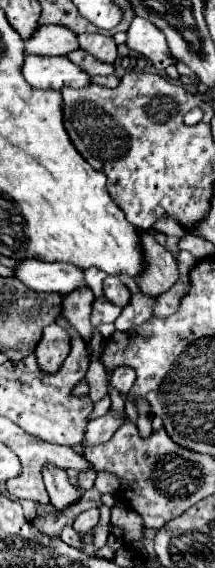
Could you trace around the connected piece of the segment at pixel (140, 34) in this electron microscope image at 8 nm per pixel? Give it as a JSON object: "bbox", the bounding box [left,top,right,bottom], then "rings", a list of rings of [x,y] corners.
{"bbox":[127,16,175,72],"rings":[[[137,16],[131,24],[131,28],[127,30],[127,36],[129,36],[127,46],[133,48],[135,52],[143,54],[147,60],[151,60],[151,64],[159,72],[163,72],[167,66],[175,64],[175,58],[169,52],[165,34],[149,20]]]}

